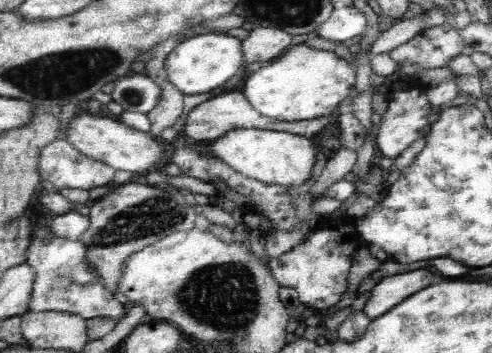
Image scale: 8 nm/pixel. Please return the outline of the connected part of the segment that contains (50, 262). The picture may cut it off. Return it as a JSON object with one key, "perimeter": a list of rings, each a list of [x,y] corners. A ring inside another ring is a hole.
{"perimeter":[[[42,216],[35,231],[33,241],[27,253],[29,265],[36,271],[33,295],[28,305],[28,311],[63,311],[75,313],[84,318],[109,318],[121,321],[127,315],[123,304],[115,301],[114,295],[104,289],[103,281],[88,269],[84,263],[86,248],[79,240],[61,239],[48,229],[51,219]]]}

